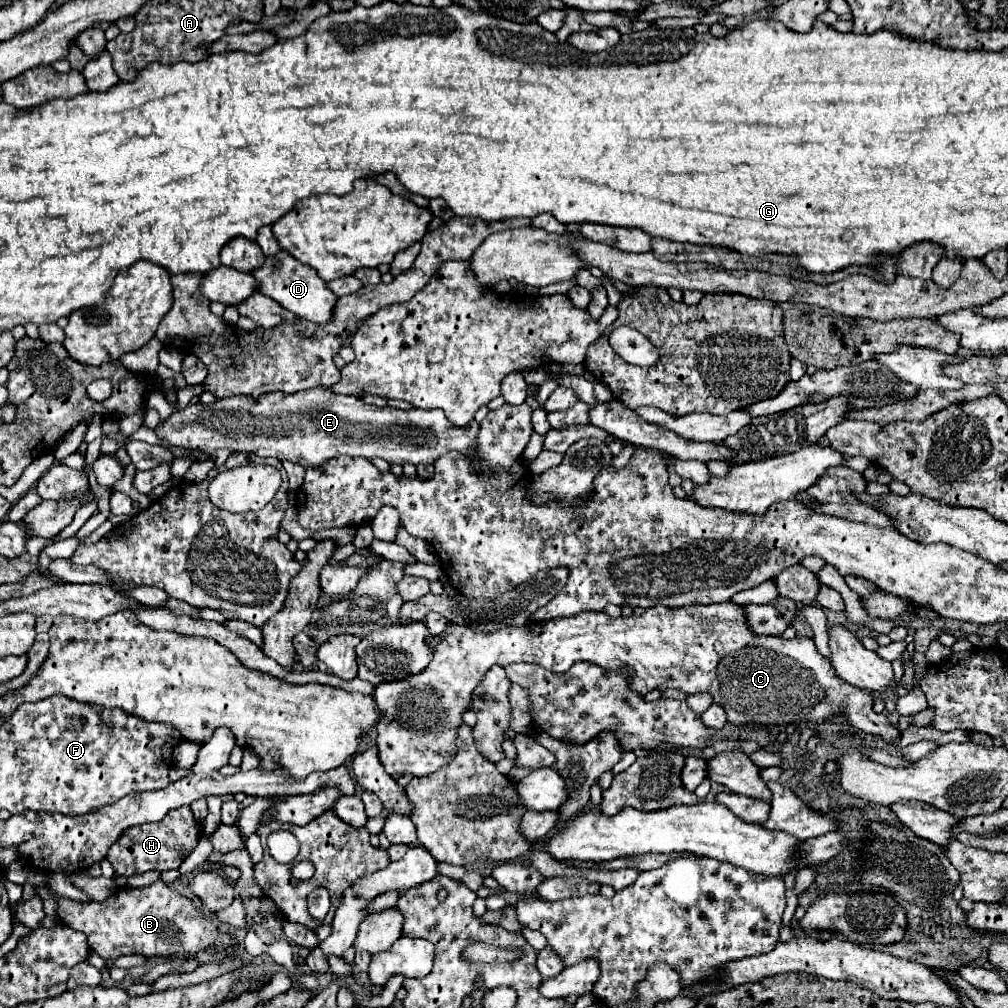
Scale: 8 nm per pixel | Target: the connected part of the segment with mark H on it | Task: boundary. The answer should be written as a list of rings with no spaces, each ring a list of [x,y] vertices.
[[[181,806],[167,812],[167,816],[155,824],[141,824],[127,828],[127,832],[123,832],[123,836],[119,836],[119,840],[109,848],[107,860],[113,864],[117,876],[131,876],[145,870],[165,872],[171,868],[179,868],[181,864],[179,850],[183,848],[191,852],[197,846],[199,836],[201,836],[201,824],[193,818],[189,806]]]

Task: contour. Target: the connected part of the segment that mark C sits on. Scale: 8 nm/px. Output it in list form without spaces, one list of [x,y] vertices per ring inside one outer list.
[[[733,602],[711,604],[711,606],[683,606],[683,608],[665,608],[655,606],[645,610],[643,616],[617,618],[611,620],[603,612],[581,612],[579,616],[545,620],[539,622],[539,634],[533,634],[529,624],[525,626],[501,626],[491,632],[475,632],[469,624],[447,622],[447,636],[429,636],[427,646],[433,650],[431,664],[413,676],[403,680],[383,682],[375,686],[375,702],[381,712],[377,722],[377,748],[379,760],[385,770],[393,774],[413,774],[427,776],[439,768],[447,768],[451,758],[457,752],[457,726],[463,724],[463,712],[469,708],[471,692],[481,682],[485,672],[493,666],[509,666],[515,662],[527,662],[543,666],[549,672],[561,674],[567,672],[575,662],[591,662],[607,670],[623,672],[625,666],[635,674],[631,676],[631,690],[645,696],[651,690],[667,690],[677,688],[685,694],[707,692],[713,696],[717,704],[727,712],[727,720],[733,726],[799,726],[803,722],[823,722],[835,716],[843,716],[855,730],[867,734],[879,734],[885,742],[899,740],[899,730],[889,724],[889,720],[877,712],[873,712],[873,692],[863,692],[863,688],[855,688],[853,684],[843,682],[831,662],[819,654],[815,642],[805,636],[795,636],[785,640],[781,636],[755,636],[747,628],[747,616],[743,616],[743,608]]]

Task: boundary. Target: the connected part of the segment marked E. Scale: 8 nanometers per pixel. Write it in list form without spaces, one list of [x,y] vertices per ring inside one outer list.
[[[313,388],[303,390],[297,394],[285,394],[285,392],[271,392],[257,398],[251,396],[235,396],[225,400],[215,400],[213,404],[189,404],[187,408],[173,412],[169,418],[161,420],[153,432],[161,442],[167,442],[171,446],[181,446],[187,450],[205,452],[215,460],[215,466],[223,466],[225,460],[233,452],[247,452],[257,456],[273,456],[277,460],[291,460],[301,464],[303,468],[317,468],[319,464],[325,464],[331,458],[337,456],[365,456],[365,458],[383,458],[389,464],[435,464],[435,460],[447,452],[461,452],[463,456],[469,456],[469,464],[473,472],[481,472],[477,454],[477,430],[479,424],[471,420],[465,426],[453,426],[443,410],[399,410],[391,406],[371,406],[365,404],[357,396],[345,396],[329,392],[327,388]]]

